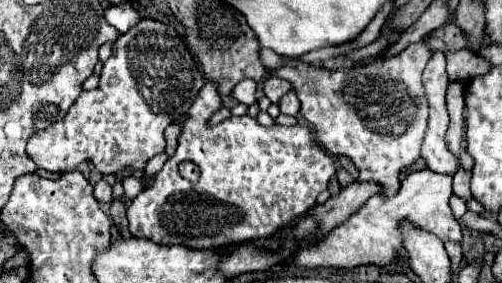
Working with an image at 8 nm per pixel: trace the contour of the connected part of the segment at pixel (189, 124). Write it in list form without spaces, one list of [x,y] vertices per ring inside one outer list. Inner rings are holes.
[[[207,80],[207,84],[203,86],[203,90],[199,92],[195,104],[193,104],[193,106],[189,108],[189,112],[187,112],[187,120],[183,122],[183,134],[179,136],[177,152],[165,162],[163,170],[155,176],[153,188],[143,190],[143,192],[131,202],[131,206],[127,208],[129,230],[131,230],[133,236],[137,236],[137,238],[149,238],[149,240],[153,240],[153,242],[157,242],[157,244],[167,244],[167,246],[169,246],[169,244],[181,244],[181,246],[189,246],[189,248],[223,248],[223,246],[229,246],[229,244],[243,244],[243,242],[247,242],[247,240],[259,238],[259,236],[271,236],[271,234],[275,234],[281,226],[289,224],[293,218],[297,218],[297,216],[305,214],[309,208],[313,208],[313,206],[317,204],[317,202],[315,202],[317,194],[323,192],[323,190],[327,190],[329,178],[335,176],[335,166],[333,166],[333,160],[325,154],[325,150],[319,148],[319,144],[315,144],[313,134],[311,134],[309,128],[305,128],[305,126],[279,126],[279,124],[261,126],[261,124],[259,124],[255,118],[251,118],[251,116],[229,118],[229,120],[223,120],[221,124],[217,124],[217,126],[213,126],[213,128],[207,128],[209,116],[211,116],[219,106],[221,106],[219,92],[217,92],[215,84],[211,84],[211,82]],[[183,160],[191,160],[193,164],[199,166],[199,180],[197,180],[197,182],[189,182],[189,180],[181,178],[177,166],[179,166],[179,162],[183,162]]]

